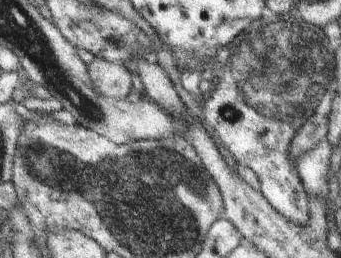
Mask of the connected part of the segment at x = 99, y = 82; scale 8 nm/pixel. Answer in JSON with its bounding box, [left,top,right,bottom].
[86,57,133,100]

